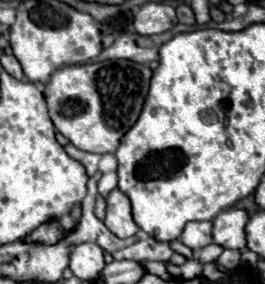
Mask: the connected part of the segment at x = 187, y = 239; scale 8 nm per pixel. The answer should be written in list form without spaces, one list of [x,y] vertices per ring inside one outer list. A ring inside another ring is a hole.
[[[188,222],[180,236],[180,242],[194,252],[200,252],[212,242],[212,222]]]

